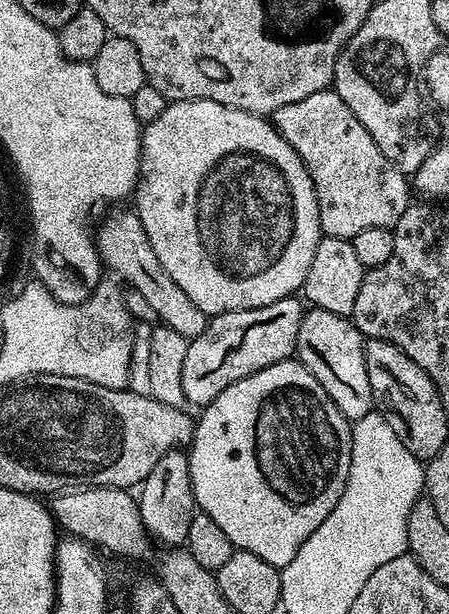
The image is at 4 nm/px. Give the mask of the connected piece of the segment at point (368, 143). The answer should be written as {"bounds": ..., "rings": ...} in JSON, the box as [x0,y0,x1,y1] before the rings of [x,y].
{"bounds":[271,90,411,241],"rings":[[[326,90],[319,94],[310,94],[299,102],[291,102],[291,106],[279,106],[271,117],[273,124],[283,138],[307,166],[307,174],[311,174],[311,182],[315,186],[315,198],[319,202],[319,222],[325,236],[352,241],[355,234],[362,230],[371,230],[371,226],[391,228],[403,218],[411,203],[411,184],[406,173],[397,167],[375,146],[375,138],[367,134],[367,126],[351,114],[351,108],[339,98],[339,94]]]}

